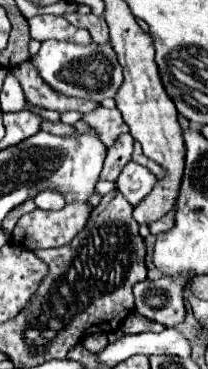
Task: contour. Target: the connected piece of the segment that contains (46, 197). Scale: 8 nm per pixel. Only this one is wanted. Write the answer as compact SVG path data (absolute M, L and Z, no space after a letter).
M43 190L33 198L35 206L41 210L61 210L65 206L65 198L55 190Z

